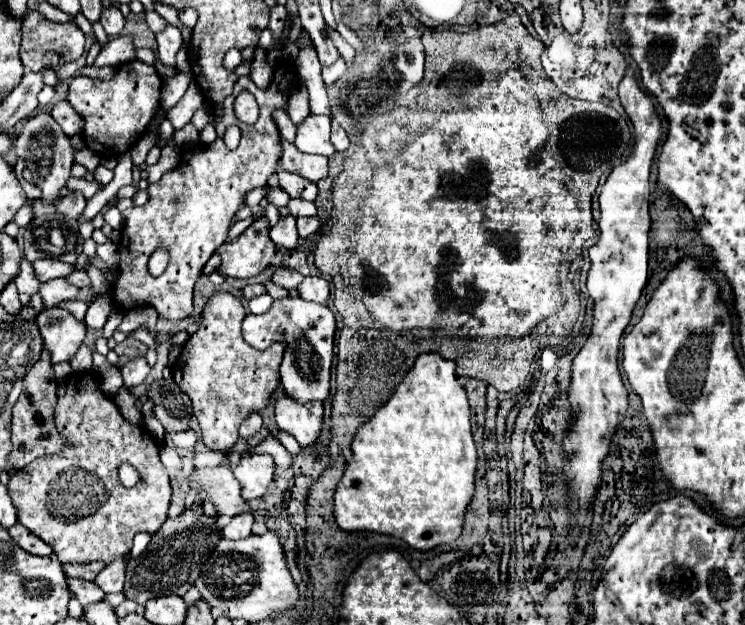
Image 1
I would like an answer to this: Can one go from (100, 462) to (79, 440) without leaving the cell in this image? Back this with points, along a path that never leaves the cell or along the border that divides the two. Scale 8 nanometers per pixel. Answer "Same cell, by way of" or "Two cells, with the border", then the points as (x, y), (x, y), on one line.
Same cell, by way of (92, 448)

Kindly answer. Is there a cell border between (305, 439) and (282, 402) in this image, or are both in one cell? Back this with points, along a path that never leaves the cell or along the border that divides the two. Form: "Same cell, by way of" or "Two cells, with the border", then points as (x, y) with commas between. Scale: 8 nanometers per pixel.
Same cell, by way of (293, 420)

